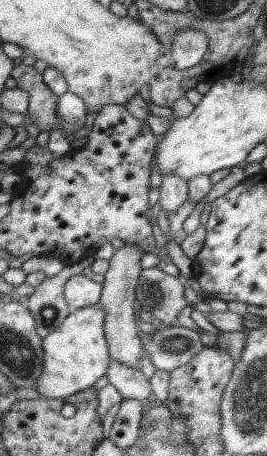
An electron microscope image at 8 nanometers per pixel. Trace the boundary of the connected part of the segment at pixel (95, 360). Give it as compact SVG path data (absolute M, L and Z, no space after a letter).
M97 304L89 307L77 308L71 310L70 315L61 323L60 327L48 333L42 338L43 352L43 373L35 385L35 389L40 392L43 397L49 399L66 398L75 395L91 386L99 379L106 375L111 359L108 351L108 343L103 331L106 321L105 309Z

